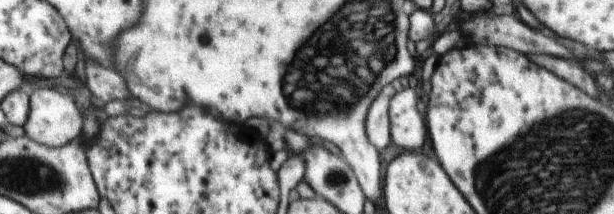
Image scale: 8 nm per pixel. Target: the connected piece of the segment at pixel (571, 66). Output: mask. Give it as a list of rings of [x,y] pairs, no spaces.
[[[528,55],[528,59],[550,69],[550,73],[562,77],[564,81],[570,81],[570,85],[577,86],[588,97],[597,99],[598,89],[596,89],[594,77],[576,62],[568,61],[566,63],[564,59],[554,59],[554,57],[548,57],[548,55]]]

